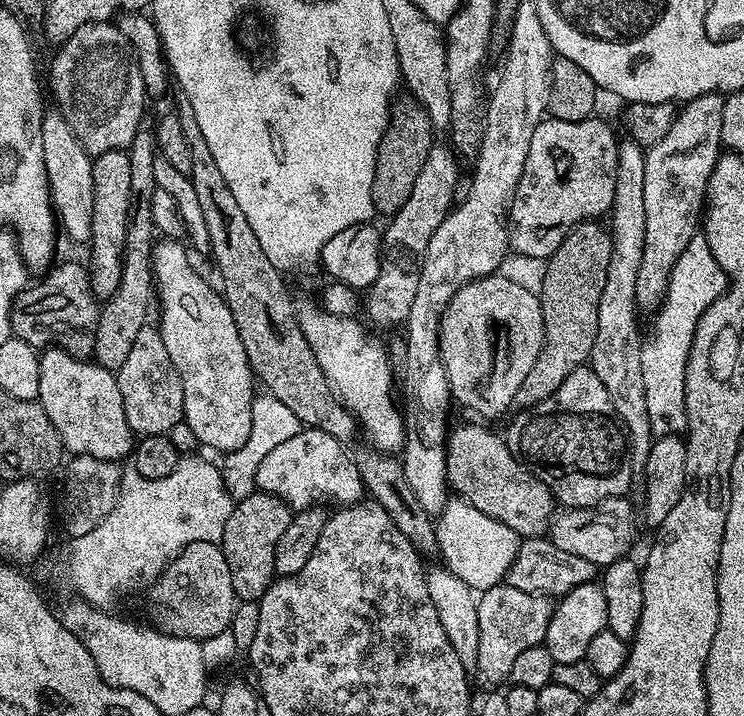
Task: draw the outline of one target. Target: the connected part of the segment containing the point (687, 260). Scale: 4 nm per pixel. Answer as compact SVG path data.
M698 234L678 258L668 283L664 303L655 313L652 337L643 345L643 372L649 422L657 437L685 431L688 415L684 409L684 375L694 330L711 304L728 288L728 275L718 266L703 234Z

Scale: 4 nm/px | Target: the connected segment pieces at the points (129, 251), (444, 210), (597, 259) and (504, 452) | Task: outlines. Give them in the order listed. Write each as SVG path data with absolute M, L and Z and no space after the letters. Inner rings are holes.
M151 119L141 120L134 134L132 144L126 150L130 158L130 214L126 226L126 246L122 260L122 282L113 296L103 301L100 309L100 322L96 327L96 341L92 356L102 368L115 370L126 362L138 330L149 323L148 303L154 300L154 277L152 275L152 249L158 240L158 233L152 215L150 202L154 198L154 162L156 151L156 129Z
M433 143L414 182L414 190L410 190L410 198L406 198L402 210L395 212L387 221L388 229L383 229L380 241L378 278L374 278L362 300L362 312L368 315L370 323L392 330L407 321L414 293L418 290L418 278L422 274L422 262L426 258L430 238L434 238L434 230L442 226L454 207L455 186L462 177L459 162L457 153L447 143Z
M584 221L576 225L545 263L538 293L543 310L543 348L514 396L512 405L515 409L527 410L545 401L562 386L574 369L583 367L589 361L612 250L612 235L599 224L597 221Z
M460 424L449 431L447 446L448 487L459 499L474 506L474 510L482 510L482 514L510 526L510 530L514 530L521 538L543 537L551 529L558 508L557 501L552 499L550 489L516 459L503 435L495 436L490 429L480 424Z

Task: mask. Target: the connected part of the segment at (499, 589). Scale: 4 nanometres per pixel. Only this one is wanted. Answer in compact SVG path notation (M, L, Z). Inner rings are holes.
M501 582L492 588L485 588L479 593L478 606L478 658L474 669L474 680L484 690L496 690L510 681L510 670L514 658L530 646L544 643L546 630L550 626L553 601L547 595L527 593L515 589L507 582Z

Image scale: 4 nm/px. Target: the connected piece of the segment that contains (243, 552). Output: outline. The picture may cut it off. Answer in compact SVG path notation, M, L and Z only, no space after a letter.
M259 490L233 503L232 513L230 518L226 518L226 530L222 534L219 546L230 566L230 578L237 601L258 602L264 597L264 592L276 576L274 546L278 546L278 538L286 534L286 526L290 526L293 515L293 509L283 500Z

